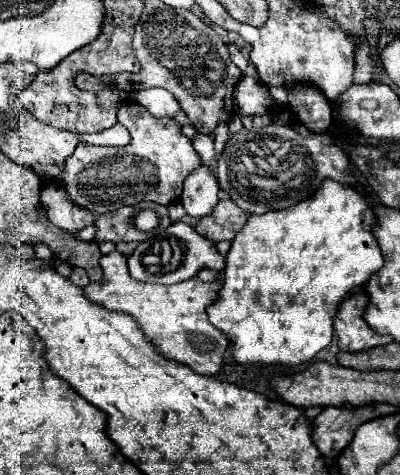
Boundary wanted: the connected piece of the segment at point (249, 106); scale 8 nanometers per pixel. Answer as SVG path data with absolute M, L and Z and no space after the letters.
M243 76L235 86L235 106L239 116L267 114L273 100L269 98L269 90L255 76Z

